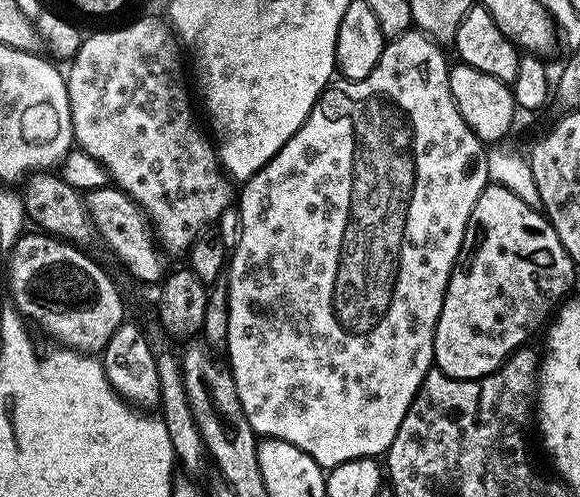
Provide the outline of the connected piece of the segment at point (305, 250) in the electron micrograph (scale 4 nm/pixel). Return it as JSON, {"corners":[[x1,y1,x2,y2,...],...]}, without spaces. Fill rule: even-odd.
{"corners":[[411,30,399,39,392,39,383,49,383,57,379,64,369,74,369,78,354,82,336,83,328,87,327,91,319,98,315,109,309,114,309,118,301,126,301,130,289,141,277,155,271,159,267,167,251,180,246,181,243,192,243,201,239,204,239,216,243,219,243,233,239,236,239,249,234,249,229,260,229,303,231,305,231,329,227,335,226,351,231,351,229,367,235,378,236,390,240,402,243,404,242,415,251,423,250,431,259,438,272,440,284,440,293,446,297,446,305,454,309,454,321,465,324,470,340,468,350,460,365,460,379,458,390,453,395,445,397,434,405,422,405,418,411,412,411,405,415,403,420,392,423,391,423,382,431,375,435,364,435,331,439,325,439,319,443,313,443,303,447,297,447,288,451,285,451,276,459,263,463,251,463,239,467,233,467,227,471,221,473,210,481,198,481,194,489,186,488,179,488,149,484,141,476,136,475,131,467,125,465,118,459,113,455,105,455,99,451,93,451,68,443,57,443,52,438,43,430,36],[365,86,367,94,371,92,371,122,375,122,389,104,375,92,375,90,389,90,391,96,409,110,415,110,415,128,417,128,417,154,419,154,419,174,411,174,411,192,401,194,399,200,399,216,403,220,401,238,397,248,391,252,391,260,375,260,377,248,373,246,369,250,369,244,365,242,367,236,361,232,361,250,355,252,355,244,349,242,349,232,355,226,357,230,357,212,359,220,373,216,371,220,375,224,389,224,393,220,393,212,389,210,389,200,385,204,375,204,373,196,377,192,377,184,371,184,371,168,367,162,365,170,365,148,363,148,363,134,365,134]]}

